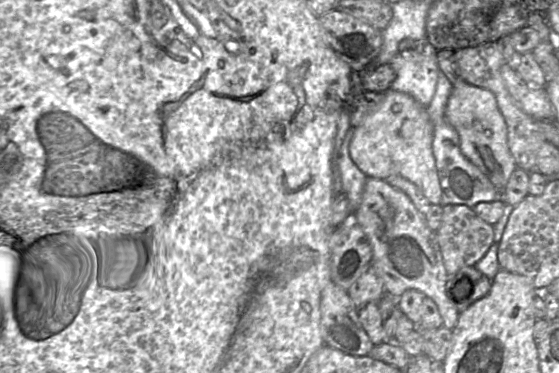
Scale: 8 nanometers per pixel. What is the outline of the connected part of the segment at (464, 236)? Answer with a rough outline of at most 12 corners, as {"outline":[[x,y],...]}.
{"outline":[[464,205],[443,207],[436,233],[449,277],[474,267],[494,227]]}

